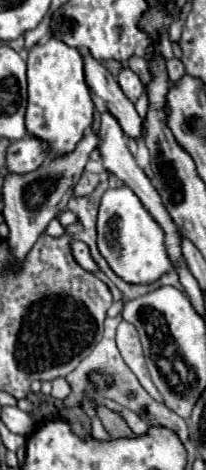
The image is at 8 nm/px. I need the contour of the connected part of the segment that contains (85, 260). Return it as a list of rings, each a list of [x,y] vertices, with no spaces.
[[[73,241],[73,257],[75,257],[75,261],[77,261],[83,269],[87,269],[87,271],[91,271],[91,273],[97,273],[97,271],[99,271],[97,263],[95,263],[93,257],[89,255],[89,247],[87,247],[83,241]]]

